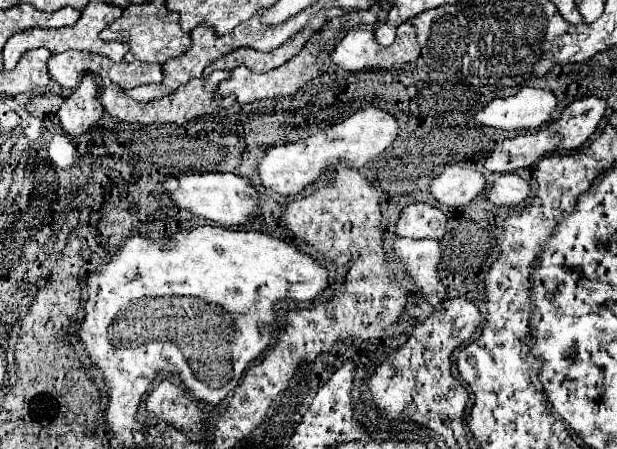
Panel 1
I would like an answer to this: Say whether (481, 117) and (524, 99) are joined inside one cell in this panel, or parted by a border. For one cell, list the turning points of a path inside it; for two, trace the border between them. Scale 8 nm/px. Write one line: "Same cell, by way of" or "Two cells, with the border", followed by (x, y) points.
Same cell, by way of (497, 112)

